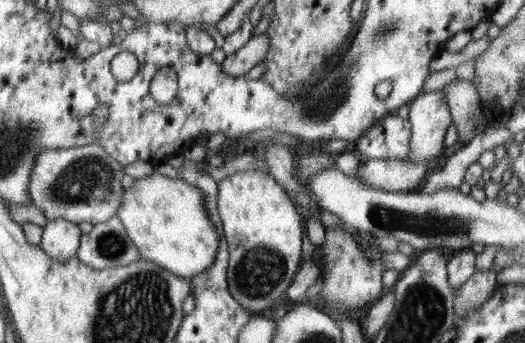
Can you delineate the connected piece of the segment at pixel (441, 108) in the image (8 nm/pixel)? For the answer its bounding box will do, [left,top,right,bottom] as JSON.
[409,90,451,164]

